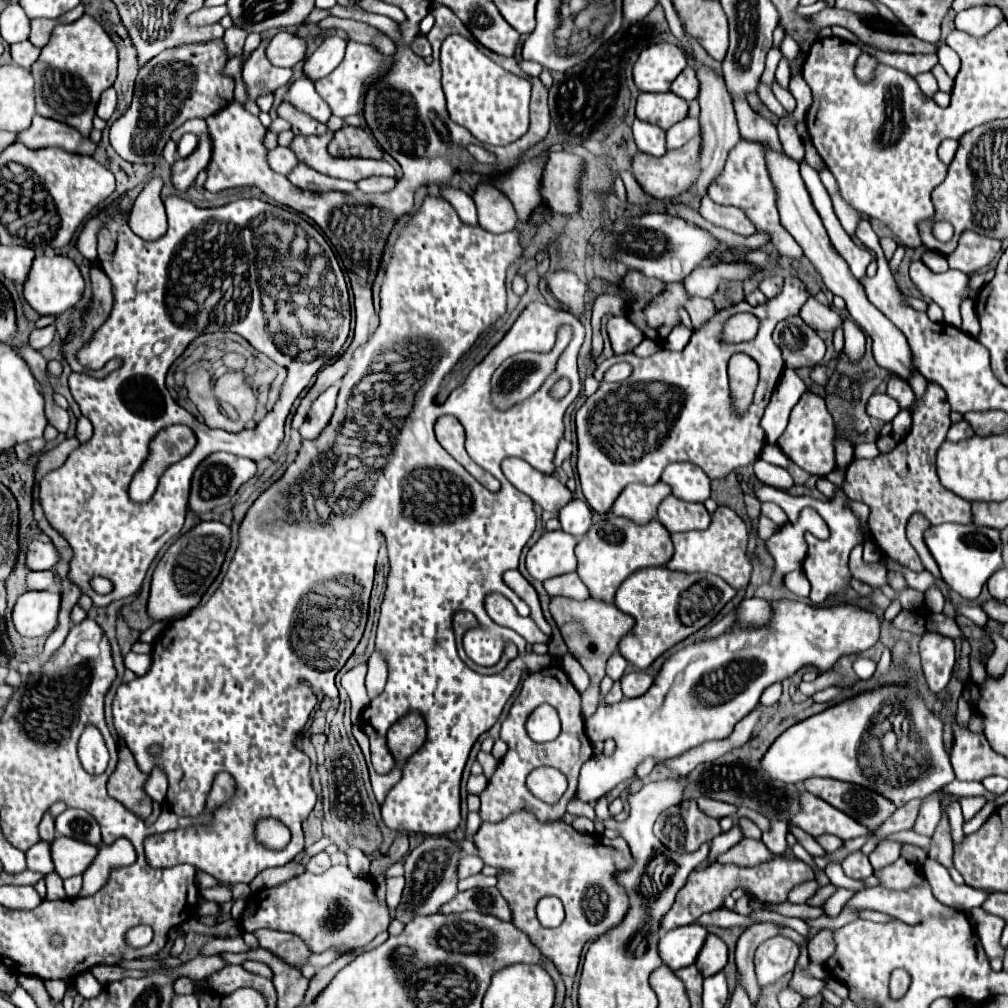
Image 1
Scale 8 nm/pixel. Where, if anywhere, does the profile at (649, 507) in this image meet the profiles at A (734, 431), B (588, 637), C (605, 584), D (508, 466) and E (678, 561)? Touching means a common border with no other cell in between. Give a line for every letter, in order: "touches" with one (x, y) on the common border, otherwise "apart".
A: touches (629, 484)
B: apart
C: touches (632, 519)
D: apart
E: apart

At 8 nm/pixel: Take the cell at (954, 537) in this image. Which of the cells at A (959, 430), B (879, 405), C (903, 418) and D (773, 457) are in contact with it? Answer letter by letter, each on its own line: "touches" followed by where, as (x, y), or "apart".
A: apart
B: apart
C: apart
D: apart

